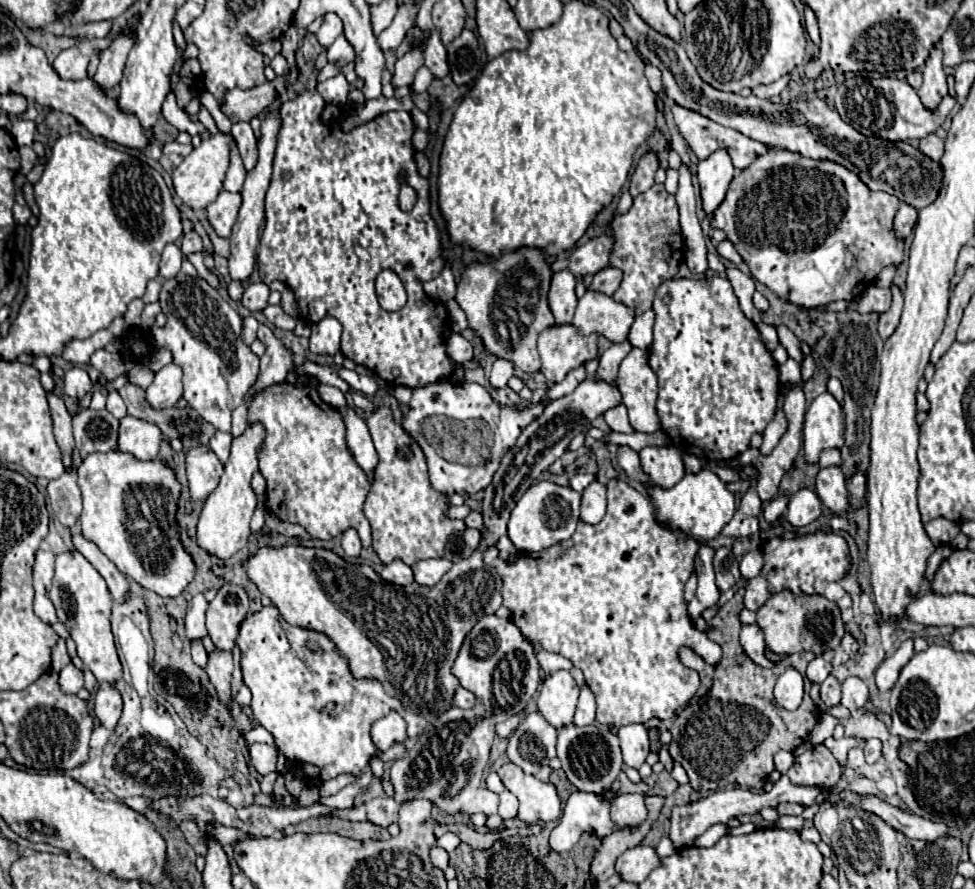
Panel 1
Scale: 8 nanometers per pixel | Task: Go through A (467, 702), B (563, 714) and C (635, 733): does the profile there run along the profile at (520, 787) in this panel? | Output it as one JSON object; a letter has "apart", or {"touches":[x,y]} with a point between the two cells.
{"A":"apart","B":"apart","C":"apart"}

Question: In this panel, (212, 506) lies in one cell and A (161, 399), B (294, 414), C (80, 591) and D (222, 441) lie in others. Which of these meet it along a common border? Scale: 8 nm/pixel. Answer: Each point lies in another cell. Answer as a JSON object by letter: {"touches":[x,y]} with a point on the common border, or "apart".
{"A":"apart","B":{"touches":[261,441]},"C":"apart","D":{"touches":[230,452]}}

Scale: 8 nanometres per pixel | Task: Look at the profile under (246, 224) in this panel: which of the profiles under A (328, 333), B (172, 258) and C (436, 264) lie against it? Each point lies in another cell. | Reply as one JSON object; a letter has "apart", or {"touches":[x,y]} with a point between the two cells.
{"A":"apart","B":"apart","C":{"touches":[267,189]}}

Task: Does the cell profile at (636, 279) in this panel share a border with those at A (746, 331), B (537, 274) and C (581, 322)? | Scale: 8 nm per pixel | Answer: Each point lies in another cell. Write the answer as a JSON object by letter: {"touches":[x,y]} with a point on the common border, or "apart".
{"A":{"touches":[656,288]},"B":"apart","C":{"touches":[624,304]}}

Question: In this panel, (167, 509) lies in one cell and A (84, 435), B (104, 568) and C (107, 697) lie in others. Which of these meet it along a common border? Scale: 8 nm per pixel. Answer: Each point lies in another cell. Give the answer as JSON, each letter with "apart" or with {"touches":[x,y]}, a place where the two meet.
{"A":{"touches":[99,451]},"B":{"touches":[106,556]},"C":"apart"}

